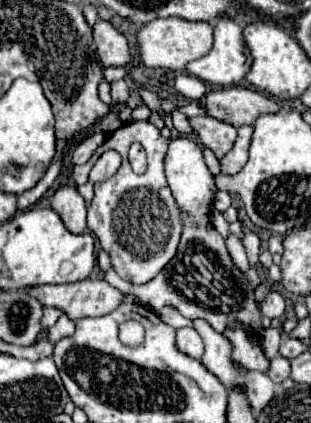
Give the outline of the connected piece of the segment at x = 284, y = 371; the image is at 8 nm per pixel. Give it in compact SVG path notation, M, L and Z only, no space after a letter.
M276 355L270 363L270 369L268 369L268 377L274 381L274 383L282 383L286 377L290 375L290 361L284 359L282 355Z

